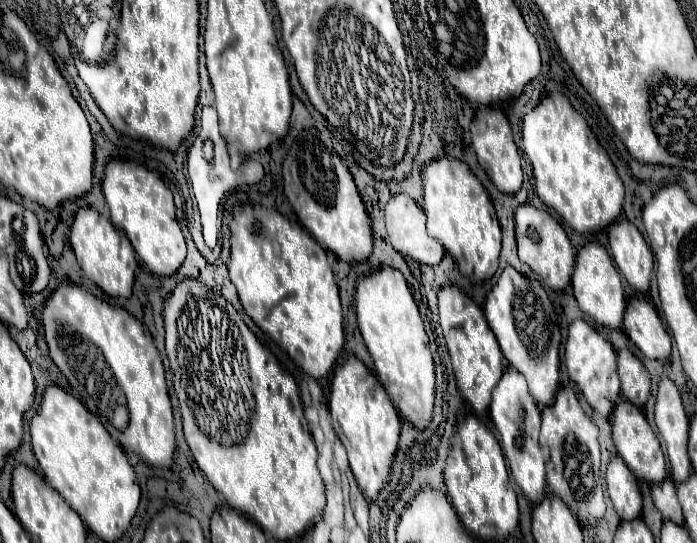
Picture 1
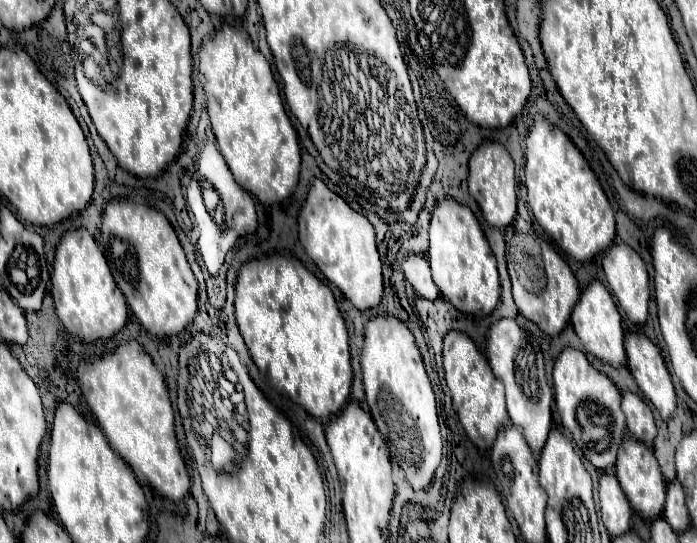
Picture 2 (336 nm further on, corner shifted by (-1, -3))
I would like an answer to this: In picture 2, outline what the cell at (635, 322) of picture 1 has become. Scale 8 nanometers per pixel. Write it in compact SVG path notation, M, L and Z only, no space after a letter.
M629 333L625 339L625 353L627 367L633 373L639 389L655 405L661 417L669 419L675 411L677 397L657 345L645 333Z

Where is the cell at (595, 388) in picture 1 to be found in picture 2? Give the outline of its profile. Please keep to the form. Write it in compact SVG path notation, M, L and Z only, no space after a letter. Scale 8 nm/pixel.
M565 347L555 361L553 369L555 403L563 425L571 431L573 441L581 453L597 467L611 469L617 459L617 449L625 437L625 415L621 411L621 391L589 359L575 347Z

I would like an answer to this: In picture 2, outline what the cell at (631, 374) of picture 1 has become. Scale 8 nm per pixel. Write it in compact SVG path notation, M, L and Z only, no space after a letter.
M623 391L623 401L621 401L621 409L627 417L627 429L629 433L651 445L655 435L657 435L657 425L655 425L655 417L653 417L653 411L651 407L633 391Z

